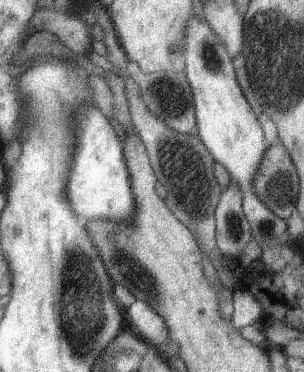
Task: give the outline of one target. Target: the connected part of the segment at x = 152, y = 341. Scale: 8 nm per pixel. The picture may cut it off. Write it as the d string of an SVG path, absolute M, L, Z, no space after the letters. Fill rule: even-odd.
M136 299L125 313L130 319L129 327L147 344L156 348L168 341L170 332L165 321L145 301Z

